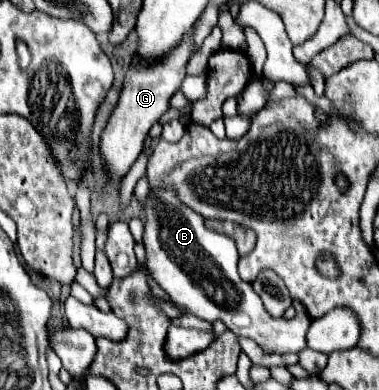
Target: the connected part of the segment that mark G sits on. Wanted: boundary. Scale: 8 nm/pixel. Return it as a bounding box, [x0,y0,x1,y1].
[100,34,192,182]

